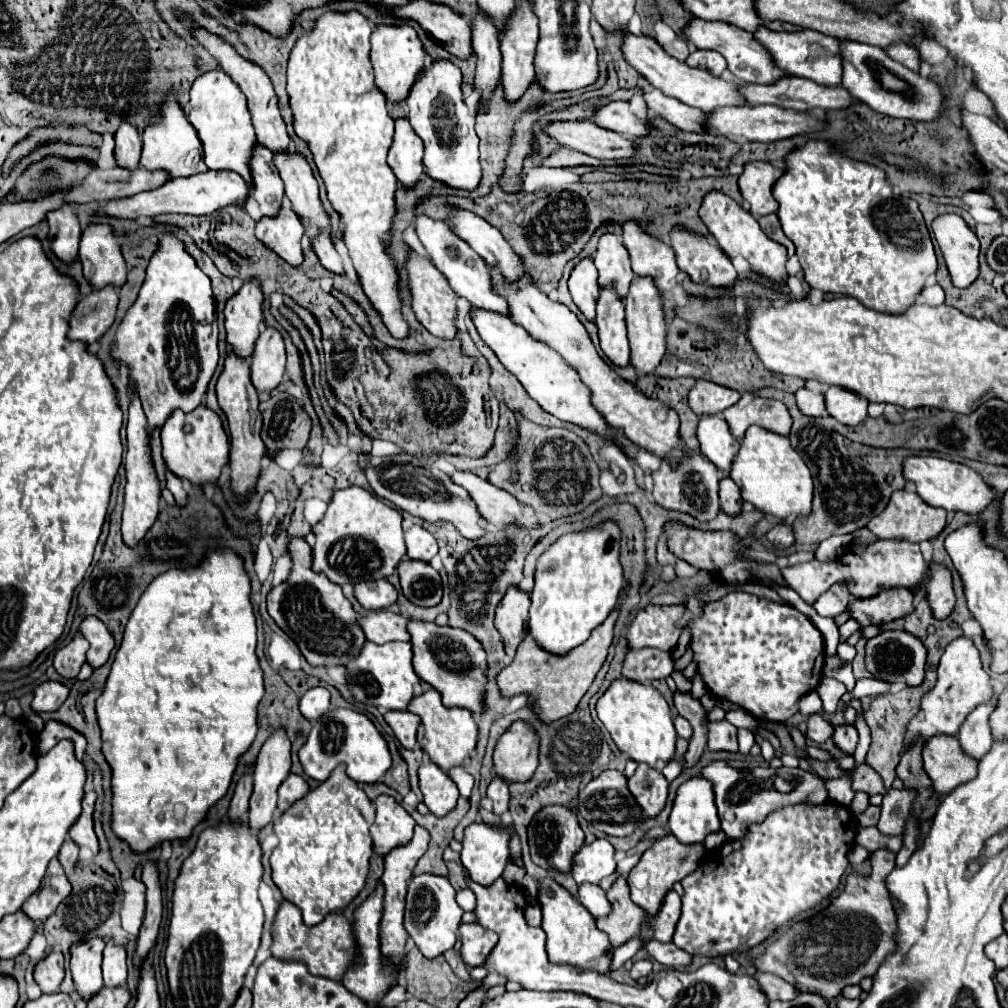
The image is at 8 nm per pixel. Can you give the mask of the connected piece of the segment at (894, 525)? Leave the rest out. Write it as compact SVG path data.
M895 490L887 508L877 518L873 518L867 524L867 528L877 538L901 538L907 542L921 542L921 540L929 540L929 538L937 536L945 528L945 524L947 524L947 510L925 504L915 492Z

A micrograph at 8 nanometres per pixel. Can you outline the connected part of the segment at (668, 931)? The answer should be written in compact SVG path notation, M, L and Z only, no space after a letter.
M675 890L667 892L659 912L653 916L653 920L649 920L649 926L653 930L653 938L661 940L661 942L671 942L673 934L675 934L675 924L681 916L681 900L679 894Z

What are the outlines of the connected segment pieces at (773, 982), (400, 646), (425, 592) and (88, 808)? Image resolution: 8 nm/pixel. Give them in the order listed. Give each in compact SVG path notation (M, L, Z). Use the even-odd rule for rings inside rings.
M755 972L755 978L757 978L757 984L759 984L761 992L767 996L767 1000L793 1000L793 996L797 994L795 986L787 984L779 976L765 974L765 972Z
M367 642L357 660L351 660L345 668L349 674L349 686L355 700L367 706L383 706L385 710L407 710L409 702L415 698L415 688L421 678L415 676L411 666L413 650L409 642L389 642L389 644L373 644Z
M403 560L399 564L401 590L409 602L415 606L431 608L437 606L443 598L441 574L423 560Z
M89 790L83 798L83 812L81 816L77 818L77 824L73 824L69 836L71 840L77 844L77 846L87 846L91 848L93 854L99 852L99 840L97 840L97 834L93 830L93 812L95 812L95 800L97 800L97 794L93 790Z

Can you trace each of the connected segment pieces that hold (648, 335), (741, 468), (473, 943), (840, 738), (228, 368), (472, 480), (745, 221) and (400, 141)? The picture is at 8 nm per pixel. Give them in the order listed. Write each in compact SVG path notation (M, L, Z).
M635 276L629 294L625 298L625 320L627 320L627 338L631 346L631 364L637 374L651 374L665 354L665 316L663 316L663 294L657 288L655 280L649 276Z
M749 426L741 450L733 460L731 474L733 482L741 490L741 498L751 502L759 512L775 516L777 520L807 518L813 502L813 478L801 456L791 448L789 438L769 432L761 426Z
M459 924L459 936L461 936L461 958L467 966L483 966L485 956L489 954L489 948L497 942L497 934L493 930L485 930L479 924Z
M841 724L841 726L835 726L835 732L833 732L833 740L835 744L847 752L847 754L853 754L855 746L857 746L857 730L849 724Z
M227 348L227 358L223 372L217 380L217 400L223 412L227 414L229 420L229 430L231 430L231 488L233 492L241 498L245 496L253 486L255 480L261 472L261 456L265 452L265 444L261 440L261 410L259 410L259 394L251 382L251 368L249 360L235 356L231 348Z
M463 470L453 472L451 480L455 484L461 484L469 492L473 502L477 504L479 514L491 526L503 528L511 522L517 522L517 524L525 524L525 526L533 528L539 524L539 518L535 516L535 512L531 508L523 510L509 492L493 486L489 480L483 480L479 476L475 476L471 472L463 472Z
M711 190L703 196L703 204L699 208L699 216L705 222L709 234L715 236L717 244L731 256L735 258L737 254L743 256L751 268L759 274L769 276L771 280L785 280L787 272L785 272L785 260L787 260L787 250L785 246L781 246L779 242L767 238L763 234L763 230L759 228L759 222L741 206L737 204L733 198L729 198L725 192L721 190Z
M395 118L395 138L389 148L387 164L407 188L413 188L423 174L421 158L423 140L413 132L407 118Z

